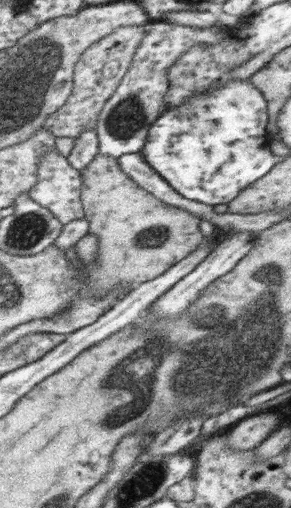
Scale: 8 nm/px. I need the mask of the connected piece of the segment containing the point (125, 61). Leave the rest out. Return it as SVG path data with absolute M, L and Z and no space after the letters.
M119 27L111 35L103 37L101 41L93 43L83 51L79 57L79 63L73 71L73 93L69 95L67 103L55 111L49 119L45 119L43 129L51 133L51 137L77 137L87 127L97 127L99 115L109 101L109 97L119 87L121 79L127 75L131 61L135 59L135 51L139 49L139 43L143 43L143 27Z

